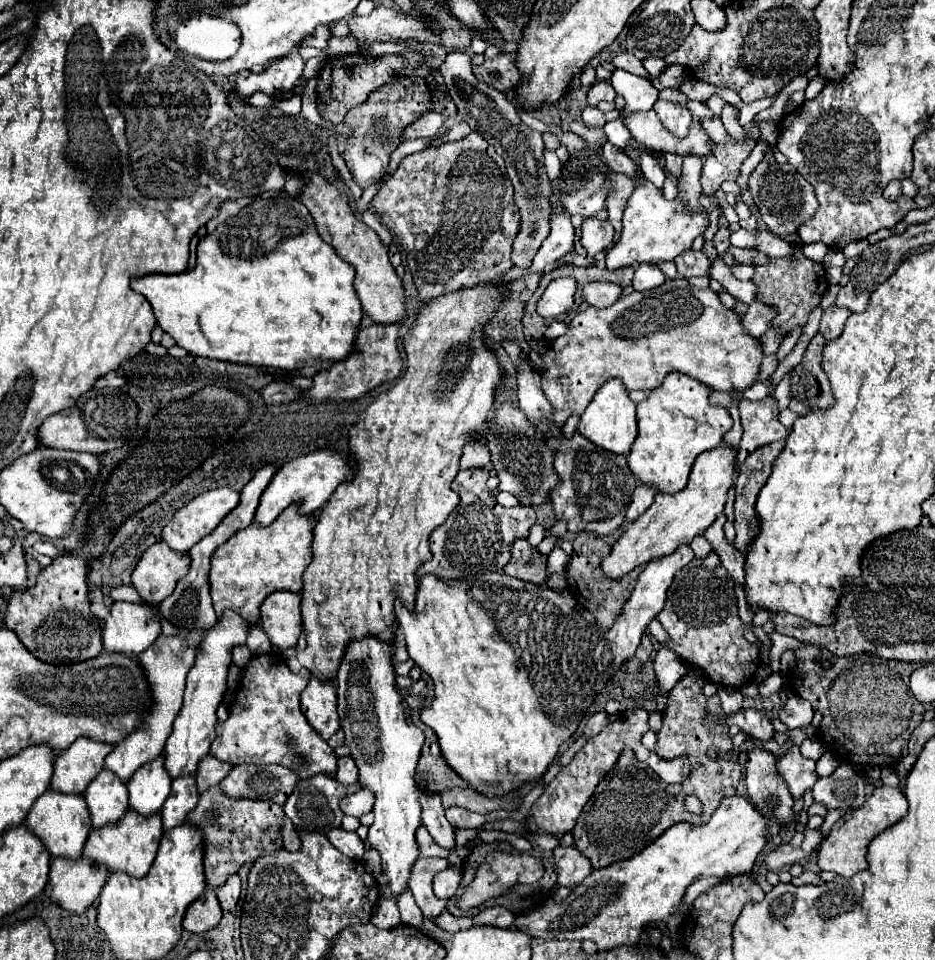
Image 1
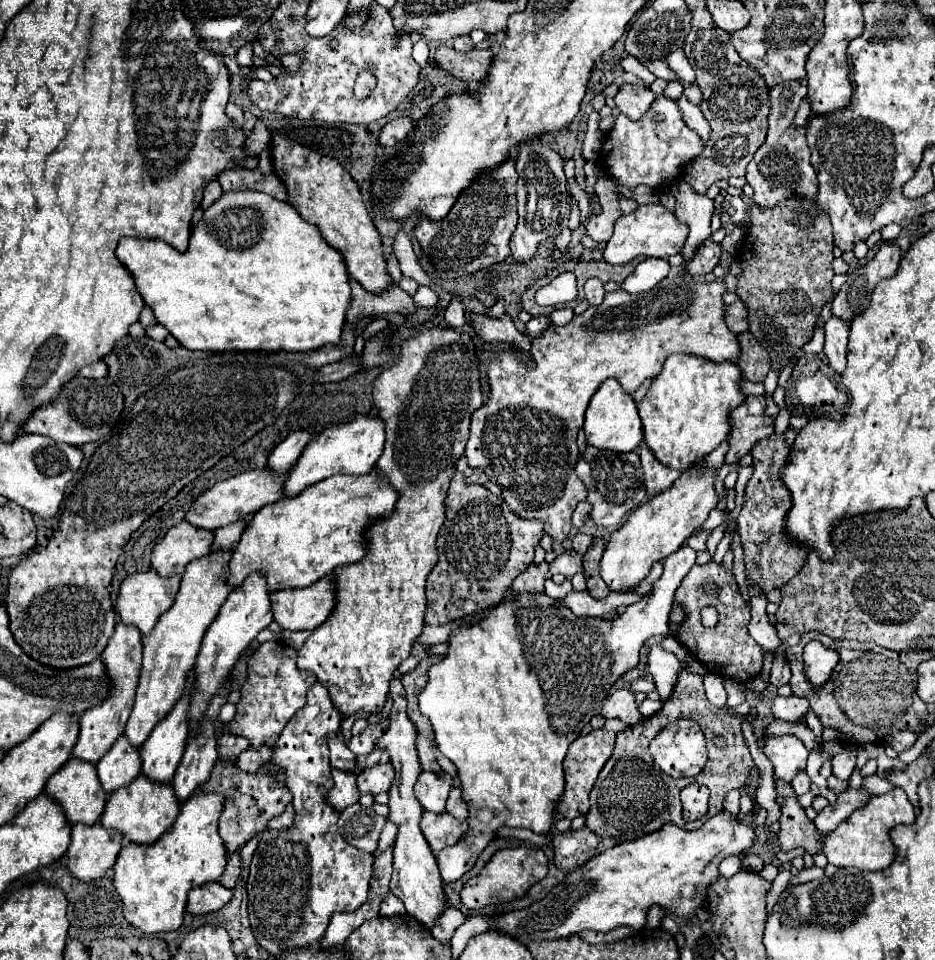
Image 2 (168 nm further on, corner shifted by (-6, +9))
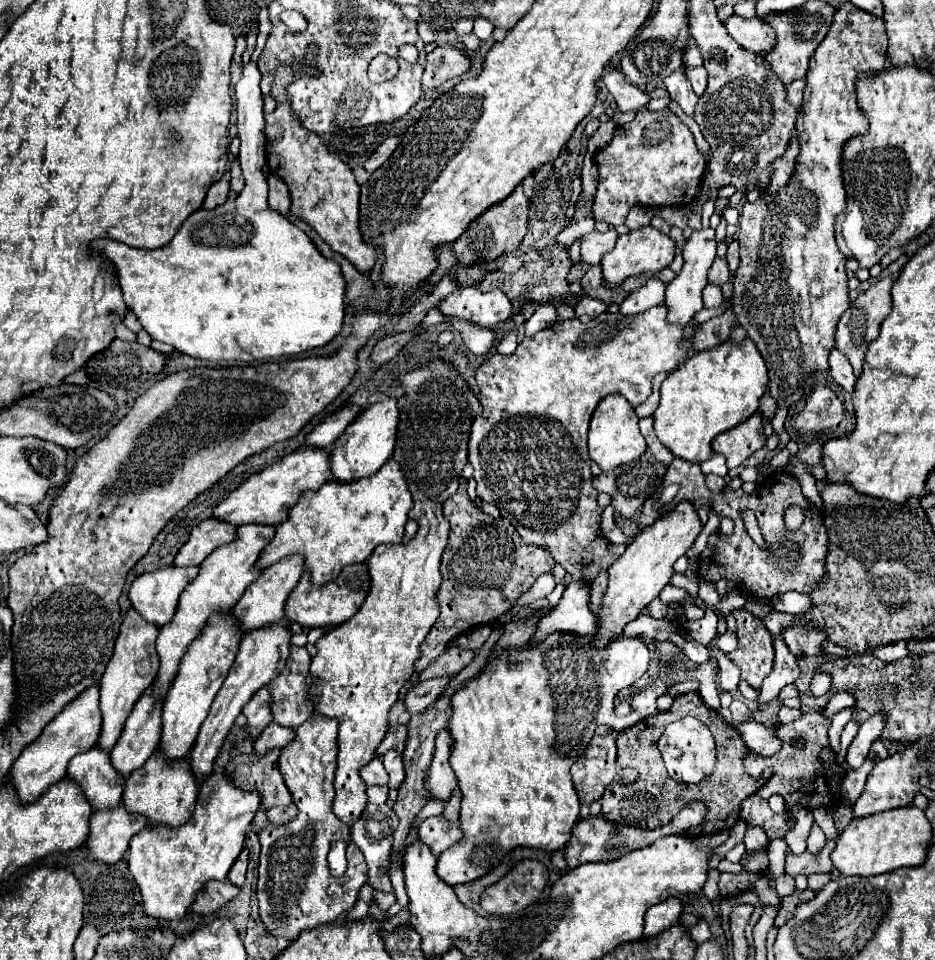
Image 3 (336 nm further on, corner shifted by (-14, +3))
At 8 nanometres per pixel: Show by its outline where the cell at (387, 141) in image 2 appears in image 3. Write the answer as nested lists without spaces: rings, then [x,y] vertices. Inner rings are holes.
[[[388,136],[388,138],[378,146],[378,150],[364,162],[364,170],[366,170],[366,172],[374,172],[376,168],[380,168],[380,166],[390,158],[390,154],[396,150],[398,142],[400,142],[398,136]]]

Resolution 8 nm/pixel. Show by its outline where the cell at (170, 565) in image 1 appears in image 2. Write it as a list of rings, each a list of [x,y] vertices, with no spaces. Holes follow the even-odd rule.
[[[180,522],[172,526],[166,536],[154,546],[150,556],[150,568],[158,572],[162,578],[172,574],[182,576],[184,568],[198,558],[208,554],[212,544],[212,532],[204,532],[200,528],[192,528],[188,522]]]

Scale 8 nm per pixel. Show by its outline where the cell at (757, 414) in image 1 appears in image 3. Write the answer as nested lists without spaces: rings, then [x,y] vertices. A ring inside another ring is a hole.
[[[756,412],[746,422],[734,426],[728,432],[722,432],[714,438],[712,450],[726,458],[726,466],[732,470],[740,466],[750,454],[760,450],[766,444],[762,416]]]

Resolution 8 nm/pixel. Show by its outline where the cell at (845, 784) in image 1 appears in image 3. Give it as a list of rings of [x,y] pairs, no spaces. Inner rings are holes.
[[[874,714],[860,726],[856,738],[852,740],[852,744],[848,748],[848,756],[846,756],[846,762],[848,762],[850,768],[862,766],[862,762],[866,760],[872,744],[876,740],[880,740],[884,728],[886,728],[886,716],[884,714]]]

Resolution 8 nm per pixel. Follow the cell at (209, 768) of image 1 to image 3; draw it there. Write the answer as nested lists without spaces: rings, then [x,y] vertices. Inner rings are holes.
[[[262,686],[242,710],[242,714],[248,718],[248,730],[254,738],[272,720],[272,712],[270,712],[270,706],[268,706],[270,700],[272,698],[270,698],[270,692],[268,692],[268,686]]]

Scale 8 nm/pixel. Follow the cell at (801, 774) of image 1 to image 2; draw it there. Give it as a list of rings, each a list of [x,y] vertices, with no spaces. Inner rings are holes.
[[[796,736],[782,738],[766,738],[764,754],[774,764],[774,778],[782,778],[792,782],[792,778],[806,768],[806,760],[810,750]]]

